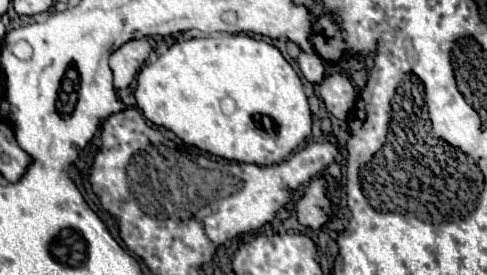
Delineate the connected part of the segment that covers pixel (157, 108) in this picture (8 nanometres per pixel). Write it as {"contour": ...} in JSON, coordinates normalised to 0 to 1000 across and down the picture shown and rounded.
{"contour":[[[507,127],[413,135],[359,156],[322,222],[285,258],[277,367],[298,433],[355,476],[376,520],[491,593],[577,593],[639,491],[643,455],[634,375],[606,251],[565,164]]]}

